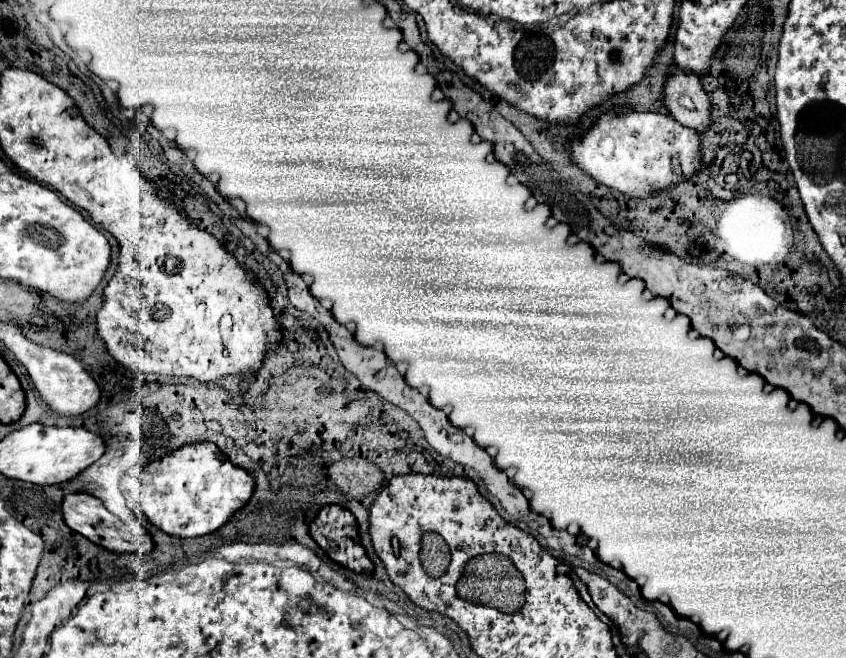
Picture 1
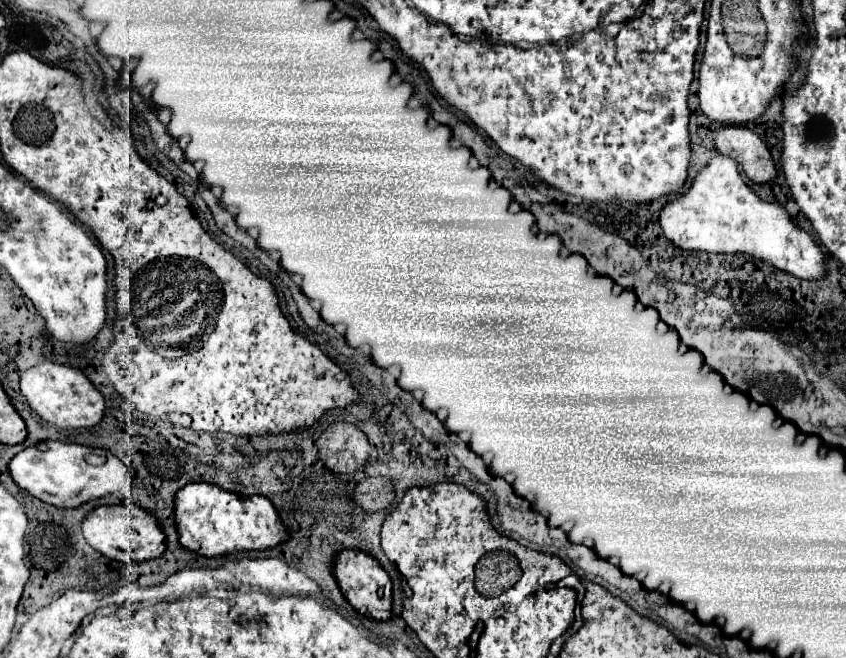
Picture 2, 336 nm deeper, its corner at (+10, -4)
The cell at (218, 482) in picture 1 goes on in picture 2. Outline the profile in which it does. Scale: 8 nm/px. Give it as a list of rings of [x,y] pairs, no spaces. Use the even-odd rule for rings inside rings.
[[[192,483],[176,493],[176,523],[178,523],[180,543],[186,549],[204,557],[230,555],[236,551],[262,551],[286,543],[286,527],[282,527],[282,519],[278,519],[276,507],[266,497],[262,495],[242,497],[208,483]]]

